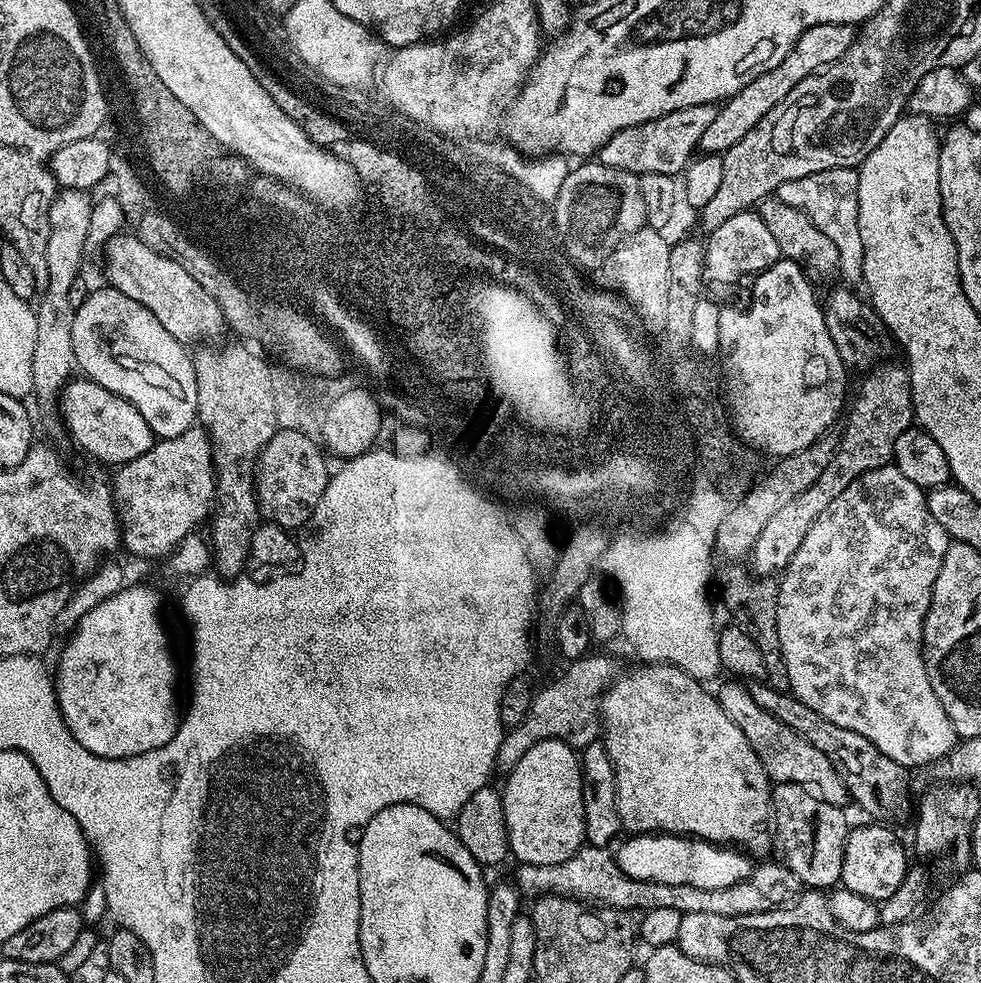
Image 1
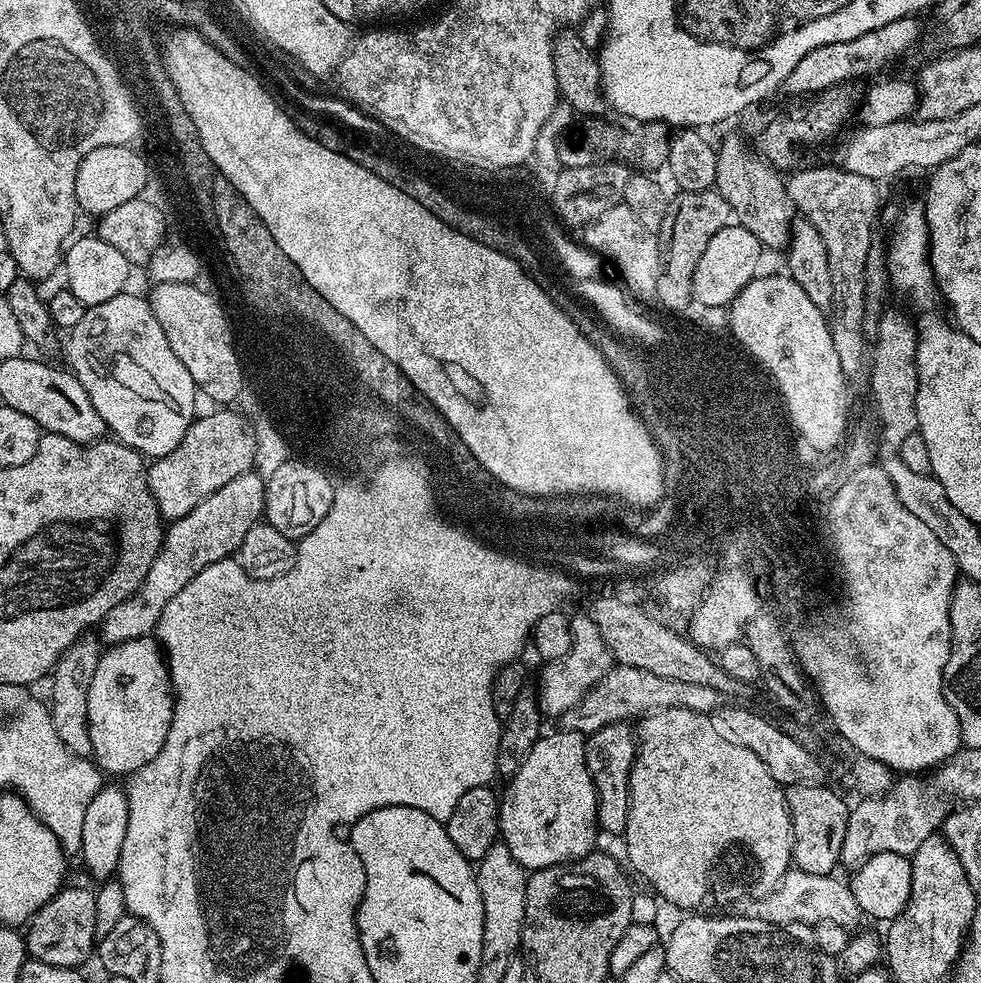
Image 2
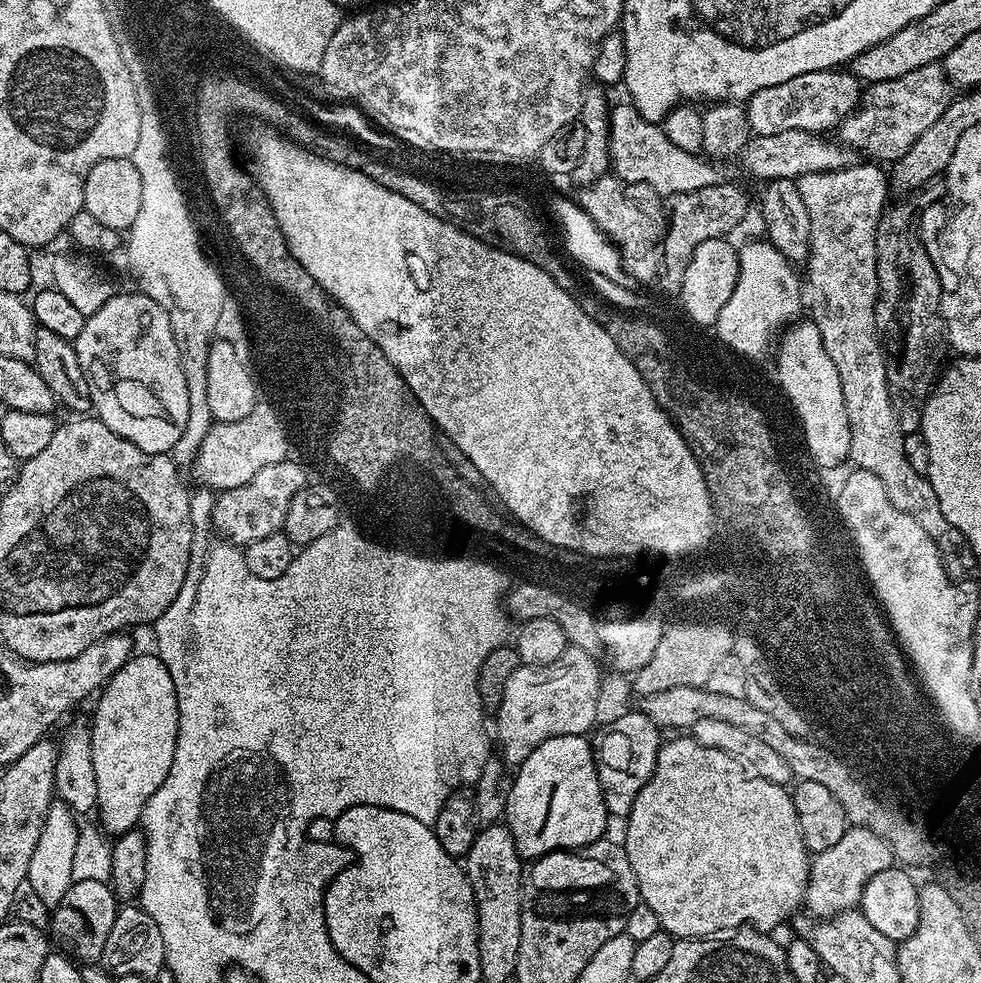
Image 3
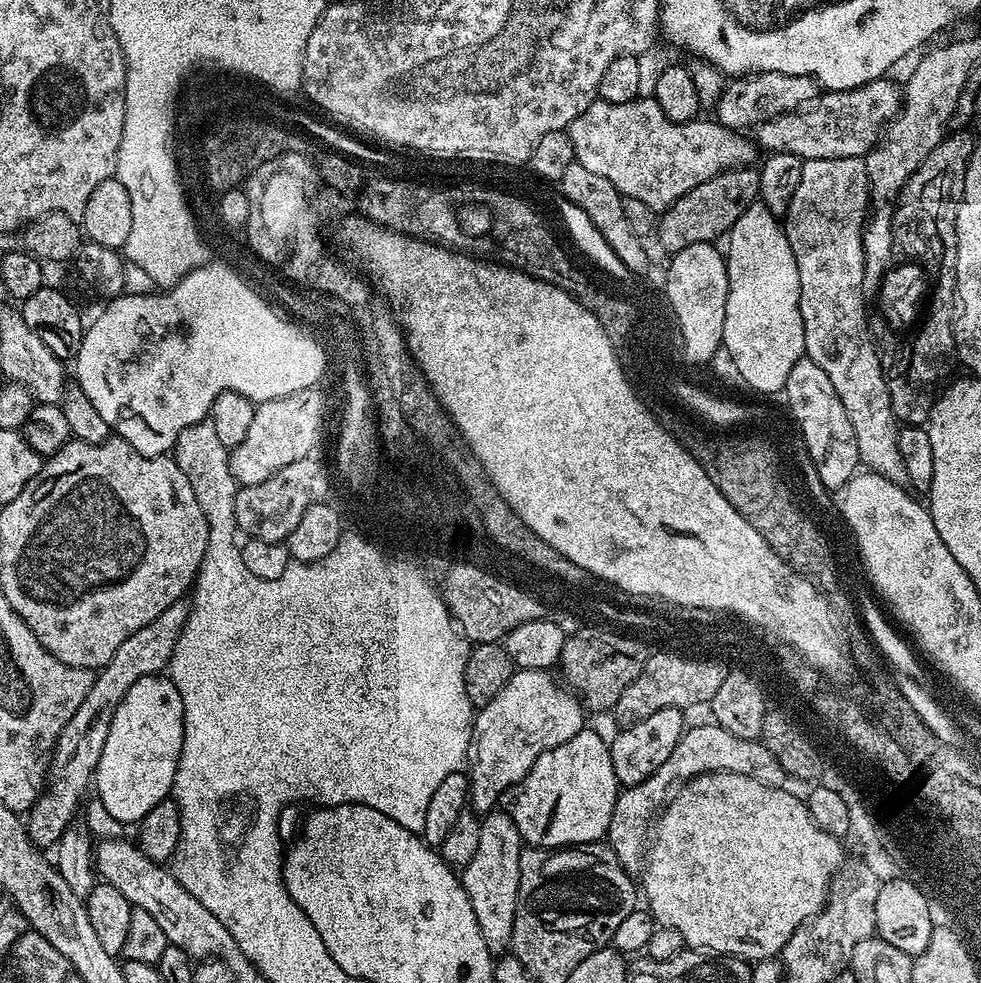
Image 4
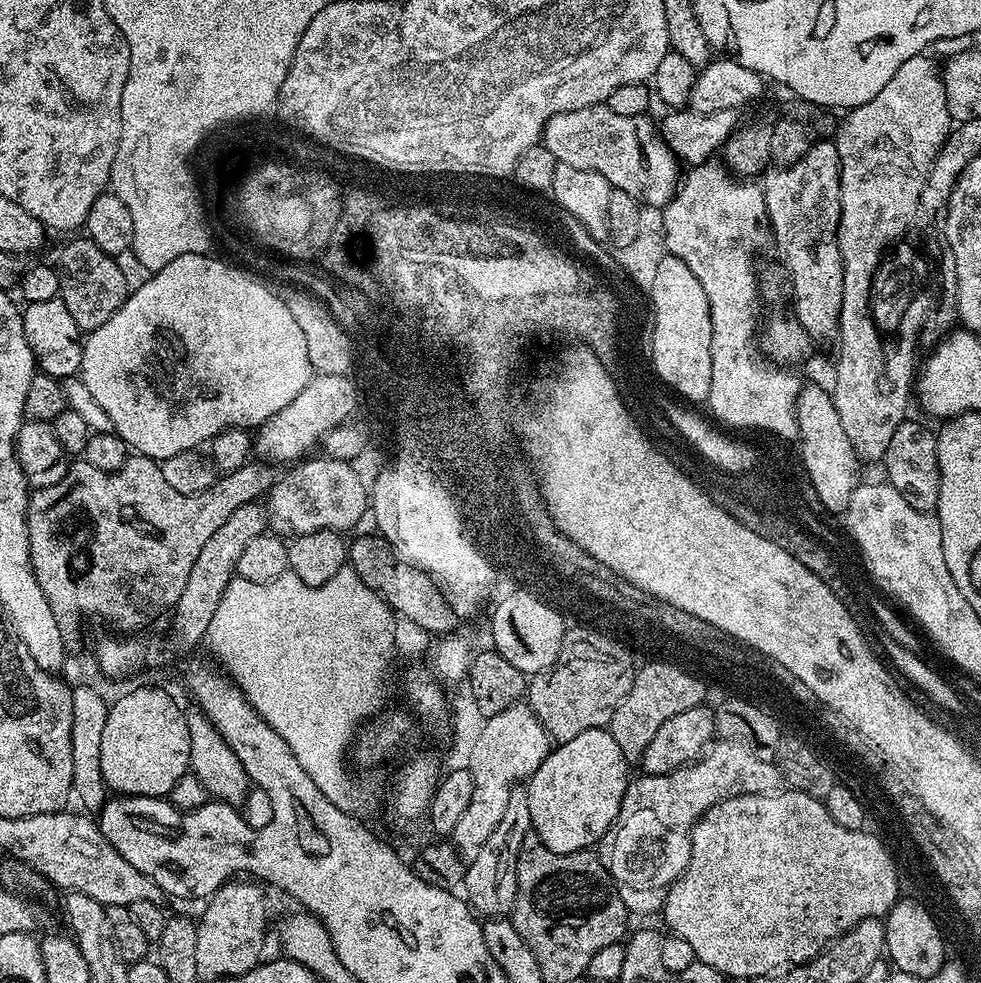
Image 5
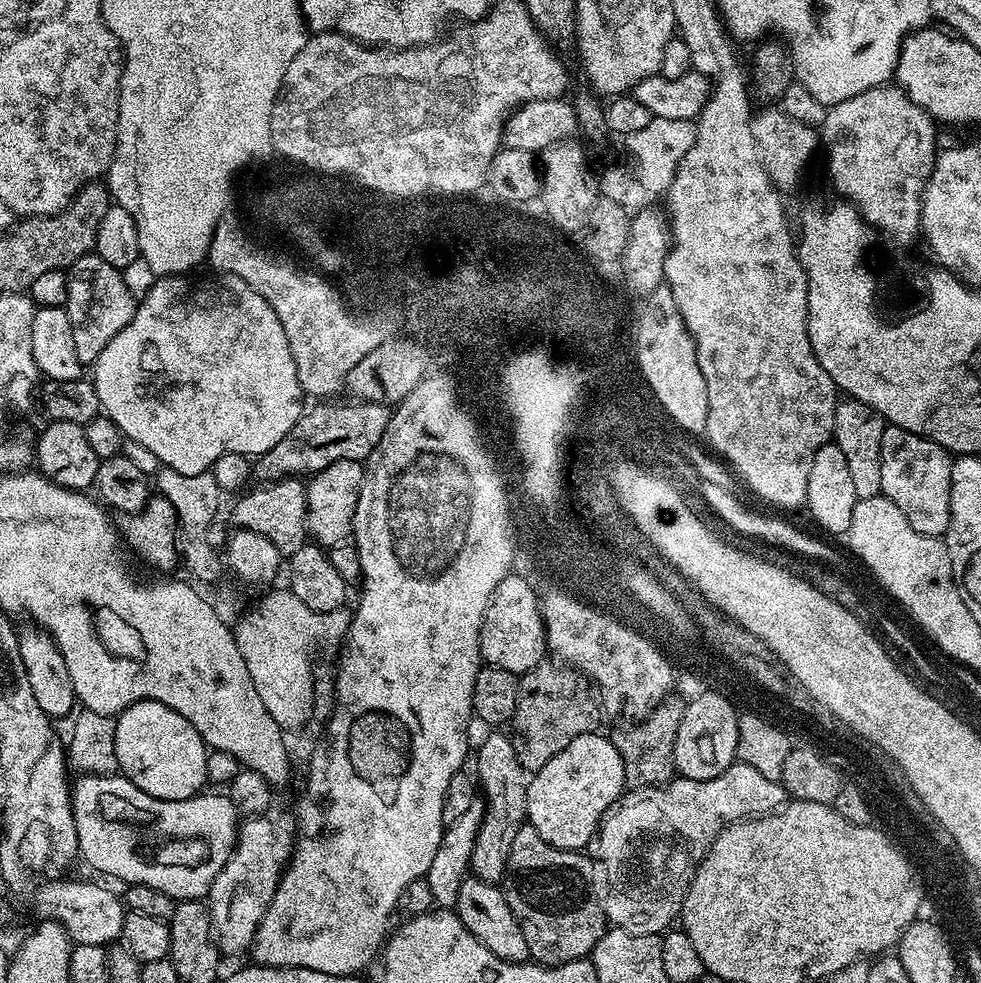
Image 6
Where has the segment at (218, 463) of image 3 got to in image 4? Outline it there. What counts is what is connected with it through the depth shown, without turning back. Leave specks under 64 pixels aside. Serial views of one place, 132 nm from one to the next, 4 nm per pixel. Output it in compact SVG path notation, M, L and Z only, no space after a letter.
M319 387L307 388L256 404L254 422L250 422L250 430L246 430L246 442L231 449L228 458L237 485L266 482L266 478L278 474L282 466L290 466L290 462L298 462L315 453L316 445L321 443L318 436L320 417L326 412L326 396L320 391Z

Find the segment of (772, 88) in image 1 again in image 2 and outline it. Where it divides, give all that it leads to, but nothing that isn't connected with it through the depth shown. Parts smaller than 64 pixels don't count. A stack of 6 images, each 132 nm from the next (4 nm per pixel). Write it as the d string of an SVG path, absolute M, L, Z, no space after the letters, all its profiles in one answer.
M904 16L867 34L859 35L858 38L847 42L827 43L826 46L810 51L783 80L781 91L788 96L806 96L810 92L819 94L828 88L849 83L848 80L852 78L862 78L880 71L904 55L917 42L920 36L917 20L919 19L914 16Z

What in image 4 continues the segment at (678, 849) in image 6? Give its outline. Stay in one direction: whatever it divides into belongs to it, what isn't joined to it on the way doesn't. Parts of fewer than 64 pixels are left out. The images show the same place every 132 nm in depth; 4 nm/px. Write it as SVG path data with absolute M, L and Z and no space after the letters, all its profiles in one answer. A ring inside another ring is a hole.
M707 722L685 727L680 741L670 750L670 758L650 774L638 786L624 788L614 802L614 814L610 814L610 826L606 843L614 850L618 862L629 874L641 871L642 857L646 852L646 841L650 836L650 825L658 813L668 803L675 789L686 784L695 776L707 772L729 772L742 774L746 778L754 778L771 788L782 788L786 784L786 773L780 765L780 758L770 754L770 750L759 739L747 740L738 738L738 734L730 734L720 724ZM785 780L785 781L784 781ZM648 836L648 837L647 837ZM644 839L645 844L644 844Z

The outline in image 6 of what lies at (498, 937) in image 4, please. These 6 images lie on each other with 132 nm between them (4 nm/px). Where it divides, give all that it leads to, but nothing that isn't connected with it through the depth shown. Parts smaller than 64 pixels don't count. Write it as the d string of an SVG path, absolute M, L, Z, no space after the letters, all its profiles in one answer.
M492 730L488 737L480 744L480 749L475 749L474 760L476 756L476 768L474 767L474 776L482 785L482 796L486 801L484 806L484 821L478 830L478 838L474 846L472 855L471 875L479 876L480 879L489 882L503 881L506 862L510 858L510 846L514 846L514 834L524 825L528 818L526 810L526 790L528 789L529 777L523 766L519 764L518 754L515 752L513 737L503 736L503 731Z

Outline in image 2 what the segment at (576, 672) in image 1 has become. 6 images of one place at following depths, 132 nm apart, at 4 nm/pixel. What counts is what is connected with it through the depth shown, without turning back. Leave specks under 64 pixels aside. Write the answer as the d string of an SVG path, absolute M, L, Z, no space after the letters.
M616 664L584 695L578 706L564 712L562 723L567 731L587 734L602 730L602 726L631 721L631 716L643 718L650 712L661 712L667 708L685 708L711 714L721 707L721 704L720 693L712 690L710 686L683 684L674 678L650 674L650 670Z

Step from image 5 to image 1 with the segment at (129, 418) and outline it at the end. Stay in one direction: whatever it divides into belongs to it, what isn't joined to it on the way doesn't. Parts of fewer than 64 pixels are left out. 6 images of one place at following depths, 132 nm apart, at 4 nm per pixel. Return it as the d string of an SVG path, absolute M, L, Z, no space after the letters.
M103 287L97 292L96 289L89 291L86 302L82 302L82 306L76 309L74 358L77 369L87 379L98 382L98 386L106 386L106 390L130 401L157 438L165 440L182 434L187 428L193 427L197 419L196 372L192 368L193 357L189 349L166 334L162 322L158 322L158 318L154 318L146 306L134 302L134 298L126 298L126 294L117 288Z

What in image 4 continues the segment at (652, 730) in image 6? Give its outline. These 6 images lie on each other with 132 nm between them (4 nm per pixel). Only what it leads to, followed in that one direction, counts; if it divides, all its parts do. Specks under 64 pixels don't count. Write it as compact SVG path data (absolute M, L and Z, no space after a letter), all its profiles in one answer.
M663 656L653 664L646 666L642 674L622 690L614 707L614 715L621 721L621 725L637 724L642 718L650 718L663 708L679 708L688 710L691 704L707 705L718 694L718 686L721 685L722 673L719 667L712 667L709 662L689 664L681 660Z

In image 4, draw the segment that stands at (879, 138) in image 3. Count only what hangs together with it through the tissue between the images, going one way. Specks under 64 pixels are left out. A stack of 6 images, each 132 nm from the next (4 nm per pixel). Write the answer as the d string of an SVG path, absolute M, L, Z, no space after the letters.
M892 78L866 82L841 92L825 91L811 104L759 125L754 140L765 153L792 152L802 161L814 158L863 157L878 139L878 133L894 119L902 103L902 88Z

